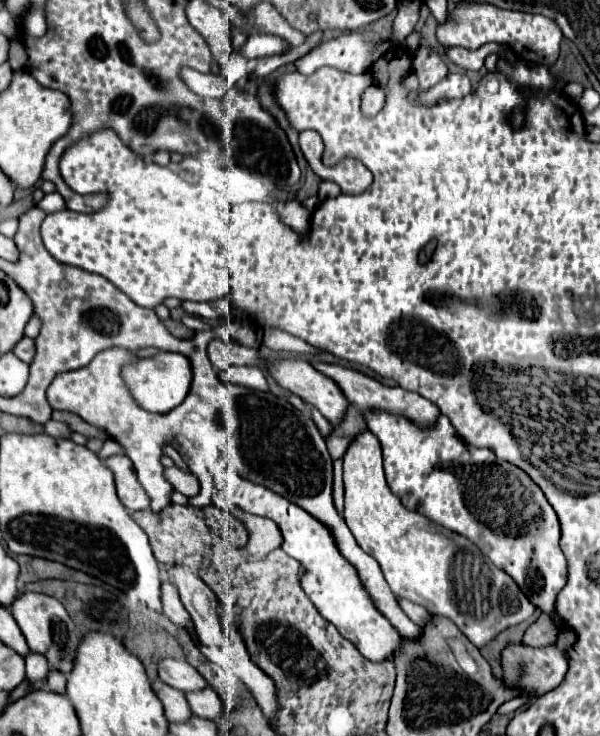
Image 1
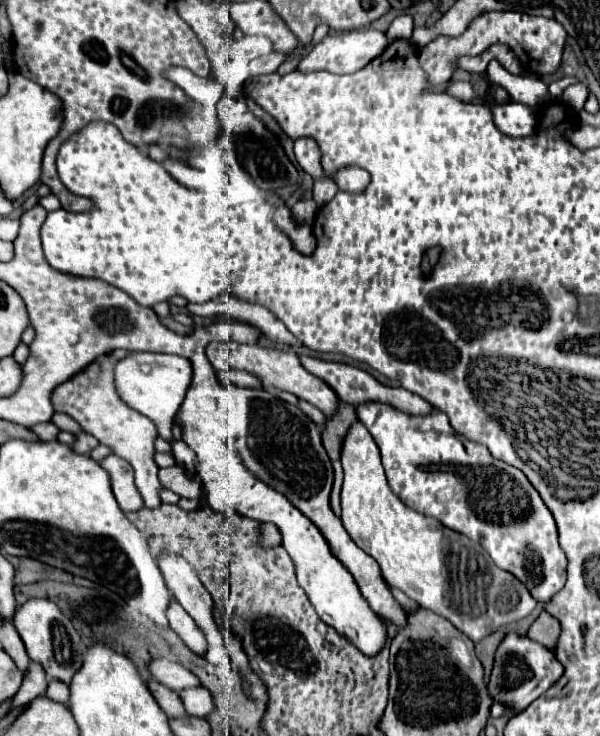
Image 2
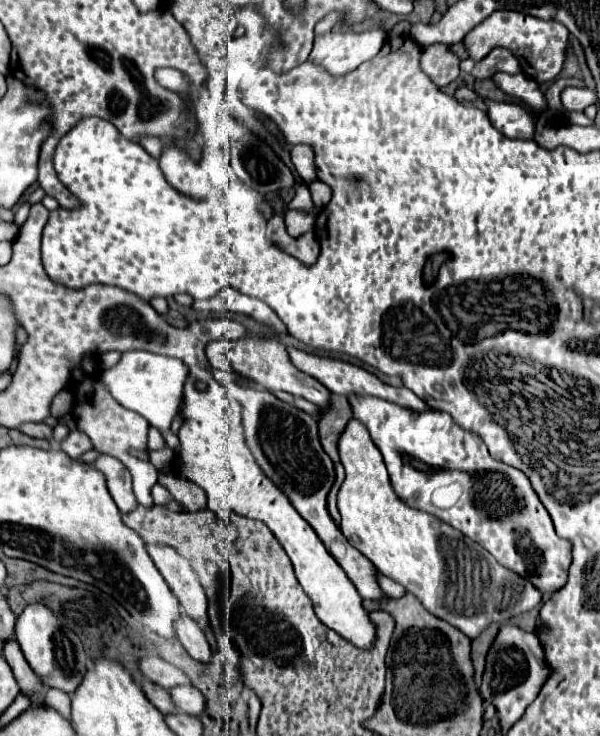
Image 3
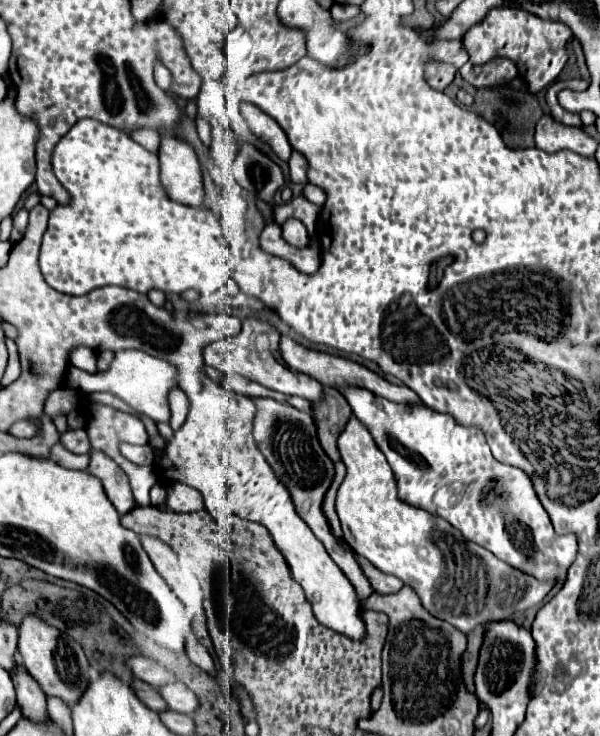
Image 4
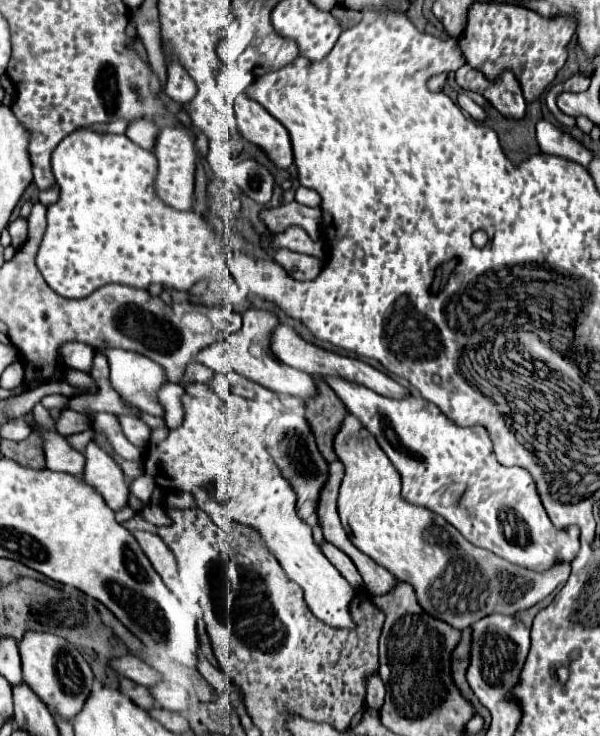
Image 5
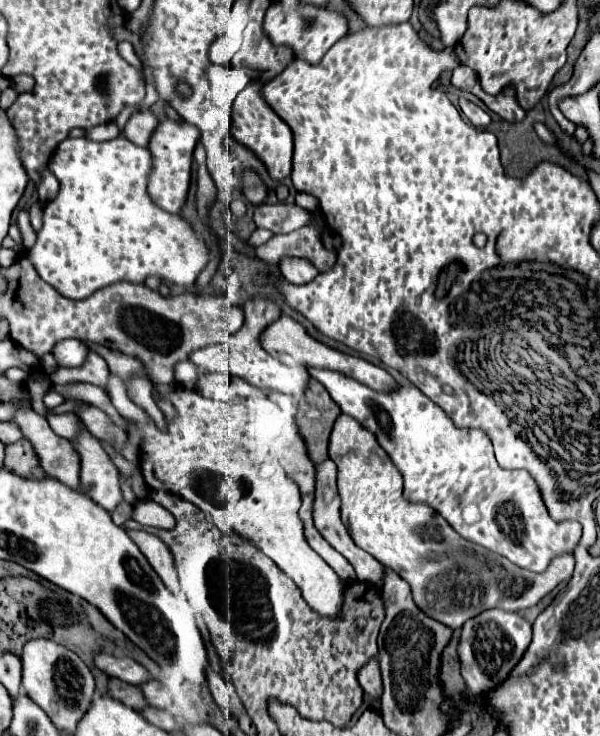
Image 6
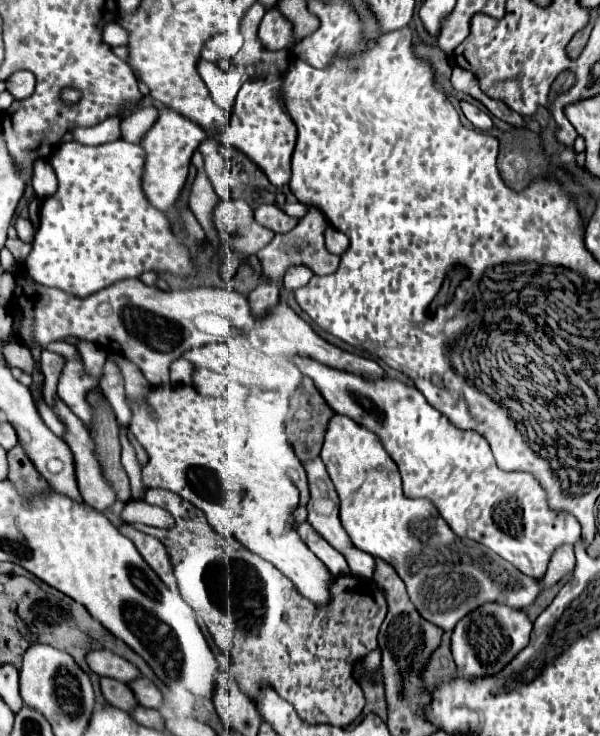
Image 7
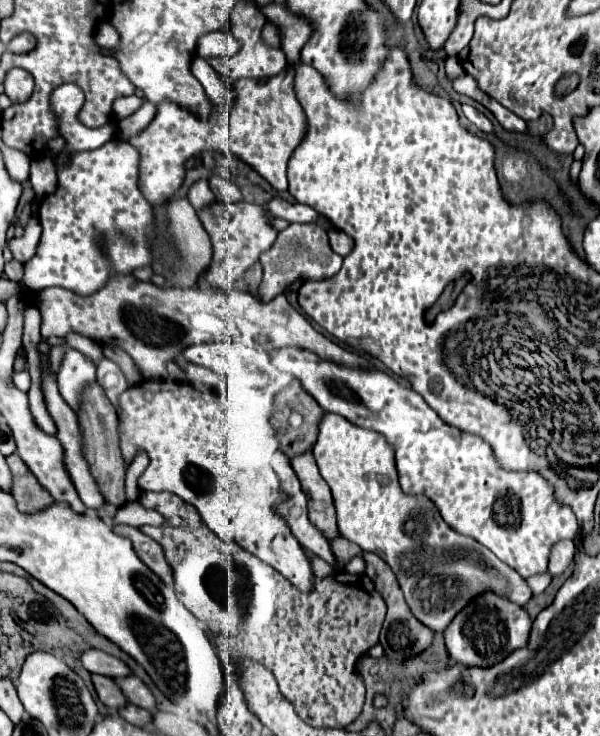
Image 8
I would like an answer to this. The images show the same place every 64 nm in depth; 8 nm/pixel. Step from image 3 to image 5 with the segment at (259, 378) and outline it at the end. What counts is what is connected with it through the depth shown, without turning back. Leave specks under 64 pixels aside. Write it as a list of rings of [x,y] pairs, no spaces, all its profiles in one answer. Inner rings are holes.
[[[248,308],[244,312],[244,324],[238,332],[230,334],[226,340],[210,344],[208,348],[200,350],[196,354],[196,362],[204,364],[206,368],[220,372],[220,374],[228,374],[228,372],[236,372],[272,392],[278,394],[290,394],[290,396],[298,396],[302,400],[308,400],[316,394],[316,386],[314,386],[314,378],[308,376],[306,372],[300,372],[296,368],[288,368],[286,364],[280,364],[280,360],[276,360],[276,356],[272,356],[268,346],[262,346],[262,334],[270,334],[274,328],[278,326],[278,316],[274,312],[268,310],[256,310],[256,308]]]

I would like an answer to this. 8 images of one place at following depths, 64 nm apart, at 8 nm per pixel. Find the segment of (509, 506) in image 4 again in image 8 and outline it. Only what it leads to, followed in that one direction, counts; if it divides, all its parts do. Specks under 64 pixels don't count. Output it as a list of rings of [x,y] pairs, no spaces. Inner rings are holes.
[[[280,348],[268,356],[278,370],[298,378],[324,412],[340,414],[360,428],[384,434],[396,448],[402,492],[428,496],[456,532],[490,548],[520,576],[546,572],[552,544],[576,536],[578,520],[572,508],[556,500],[554,488],[540,474],[504,470],[480,436],[442,422],[420,394],[400,386],[382,370],[338,366],[302,348]]]

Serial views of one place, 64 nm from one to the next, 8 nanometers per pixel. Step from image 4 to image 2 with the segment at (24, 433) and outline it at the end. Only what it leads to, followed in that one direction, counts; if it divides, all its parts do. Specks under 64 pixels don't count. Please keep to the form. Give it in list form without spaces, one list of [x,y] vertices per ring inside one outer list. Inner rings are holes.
[[[44,422],[44,424],[34,424],[30,426],[30,430],[44,442],[50,442],[50,440],[56,440],[56,434],[60,432],[60,428],[52,422]]]

